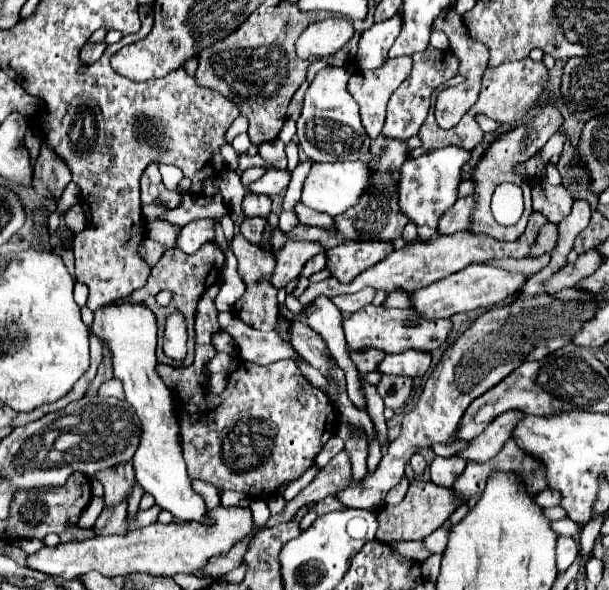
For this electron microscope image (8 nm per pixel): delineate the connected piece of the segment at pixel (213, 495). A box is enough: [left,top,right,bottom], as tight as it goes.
[193,479,221,511]

